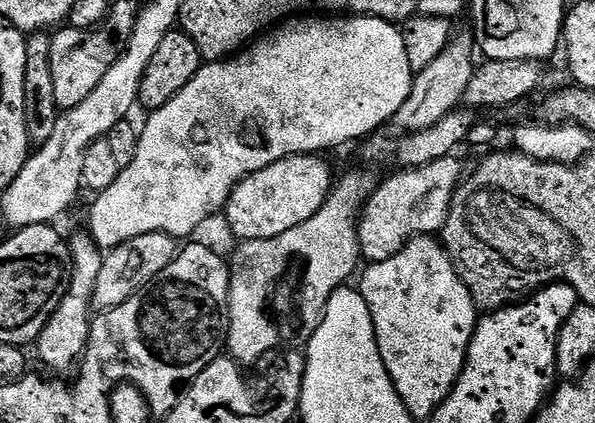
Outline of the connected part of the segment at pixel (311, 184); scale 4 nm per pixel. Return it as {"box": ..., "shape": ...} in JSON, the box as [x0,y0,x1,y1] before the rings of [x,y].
{"box":[223,154,334,241],"shape":[[[319,154],[311,155],[288,155],[282,161],[274,161],[266,169],[258,169],[258,173],[247,175],[242,182],[230,193],[228,203],[224,206],[223,218],[228,218],[228,227],[240,241],[262,241],[270,237],[282,237],[282,233],[287,233],[289,229],[295,229],[310,217],[317,215],[322,209],[322,205],[332,194],[334,178],[332,171],[328,168],[327,158]]]}

